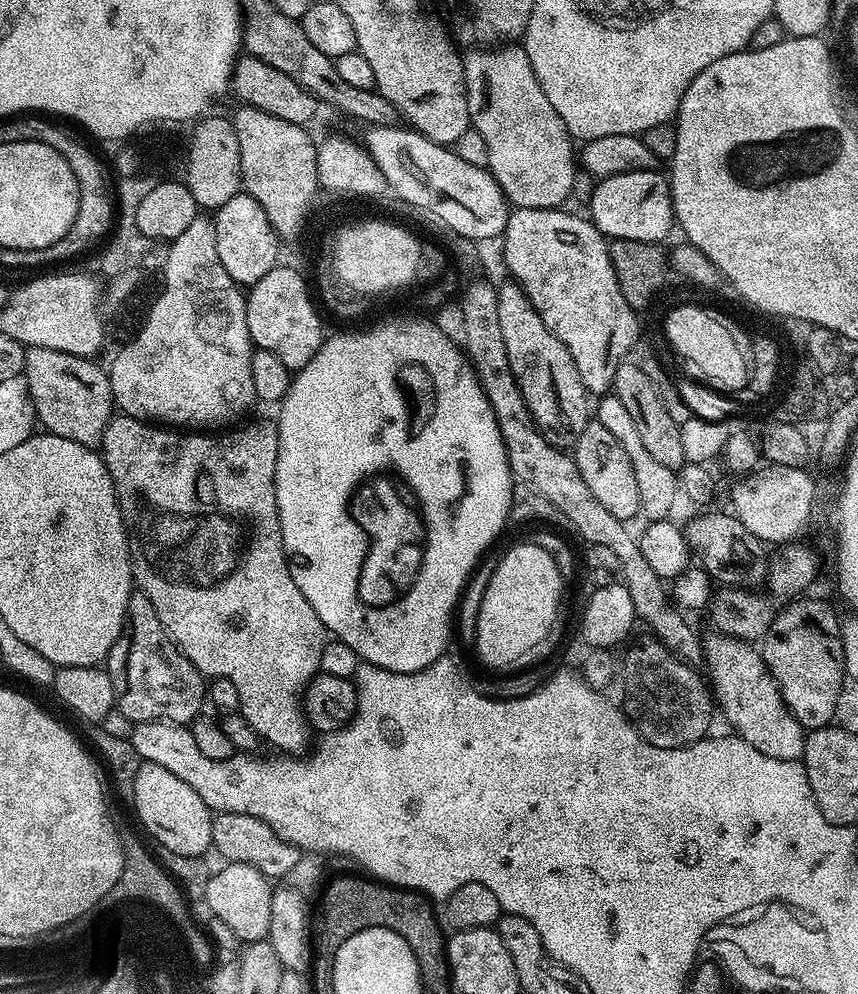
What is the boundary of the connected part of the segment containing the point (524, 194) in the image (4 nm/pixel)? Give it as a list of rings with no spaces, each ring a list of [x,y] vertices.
[[[480,46],[484,48],[476,48],[473,52],[464,52],[462,59],[464,61],[464,81],[466,82],[466,94],[468,95],[468,118],[471,127],[475,128],[478,134],[482,134],[483,141],[486,142],[486,154],[488,155],[488,171],[492,177],[498,182],[498,186],[502,190],[502,194],[507,198],[509,205],[518,208],[551,208],[559,209],[568,200],[568,195],[573,195],[576,181],[578,179],[578,160],[574,155],[574,141],[569,136],[566,126],[562,122],[562,118],[558,114],[558,110],[554,110],[554,106],[550,106],[550,98],[546,98],[546,94],[542,94],[542,86],[540,80],[534,78],[534,66],[530,66],[530,58],[524,53],[523,47],[520,46]]]

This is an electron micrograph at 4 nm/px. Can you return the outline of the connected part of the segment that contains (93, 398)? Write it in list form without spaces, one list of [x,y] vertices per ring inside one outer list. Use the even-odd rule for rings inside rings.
[[[28,348],[24,374],[30,386],[36,419],[53,436],[70,438],[82,446],[95,449],[114,415],[112,387],[108,373],[87,356],[66,354],[62,350]]]

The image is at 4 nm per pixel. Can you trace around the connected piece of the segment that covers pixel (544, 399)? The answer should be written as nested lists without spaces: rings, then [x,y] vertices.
[[[515,282],[507,283],[497,287],[496,297],[498,323],[502,326],[502,342],[506,342],[510,370],[538,431],[555,448],[571,449],[588,425],[590,394],[582,382],[582,374],[578,374],[578,366],[574,366],[574,358],[570,358],[570,350],[554,338],[538,310],[534,310],[530,298],[526,298],[523,288]]]

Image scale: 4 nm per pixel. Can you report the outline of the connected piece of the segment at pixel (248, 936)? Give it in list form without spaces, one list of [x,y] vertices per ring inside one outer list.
[[[225,863],[224,868],[217,867],[212,873],[206,886],[203,903],[213,913],[215,919],[226,922],[235,934],[237,941],[251,942],[263,940],[270,930],[270,902],[274,891],[269,877],[262,875],[254,866],[249,864]]]

